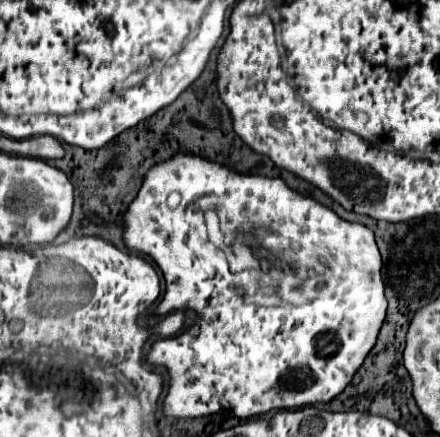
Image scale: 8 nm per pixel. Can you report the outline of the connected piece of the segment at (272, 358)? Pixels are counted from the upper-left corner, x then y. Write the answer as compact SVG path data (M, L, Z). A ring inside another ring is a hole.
M180 154L178 158L172 158L172 162L160 162L158 166L154 166L154 170L150 170L144 178L144 184L138 192L138 196L134 198L134 202L128 206L126 210L126 218L124 218L124 242L140 252L150 254L156 264L162 268L164 278L166 278L166 292L162 302L158 304L156 314L170 314L174 310L182 310L182 312L194 312L194 328L198 328L198 350L170 350L174 340L158 340L154 342L150 354L148 354L148 362L156 364L156 366L166 366L168 374L170 374L170 390L168 396L164 400L164 414L166 416L174 416L174 418L196 418L196 416L206 416L206 414L216 414L220 410L228 410L234 416L242 418L250 418L256 414L264 414L268 410L292 410L292 408L302 408L302 406L310 406L316 402L330 402L334 396L338 396L348 382L352 380L354 372L360 368L360 364L364 362L364 358L368 356L368 352L372 350L376 336L380 332L380 326L384 322L386 316L386 298L384 298L384 282L380 276L380 268L382 268L382 260L380 260L380 252L378 246L374 242L374 234L368 226L364 224L354 224L354 222L346 222L342 220L336 212L332 212L330 208L318 204L312 198L304 198L300 194L296 194L294 190L290 190L284 180L280 178L266 178L266 176L242 176L236 174L232 170L226 170L214 162L206 162L202 158L190 158L190 154ZM168 202L180 202L176 208L170 208ZM216 204L216 214L222 218L222 222L232 222L232 210L234 216L238 216L240 222L244 220L266 220L266 230L264 234L252 234L254 242L252 242L252 252L258 260L256 268L244 270L240 274L232 274L228 268L228 258L224 254L224 250L220 250L218 246L210 244L208 240L208 232L206 232L206 224L204 224L204 212ZM238 290L244 290L244 294L248 296L256 296L256 294L274 294L274 290L280 290L280 306L276 308L266 308L266 306L256 306L256 304L246 304L240 296Z

